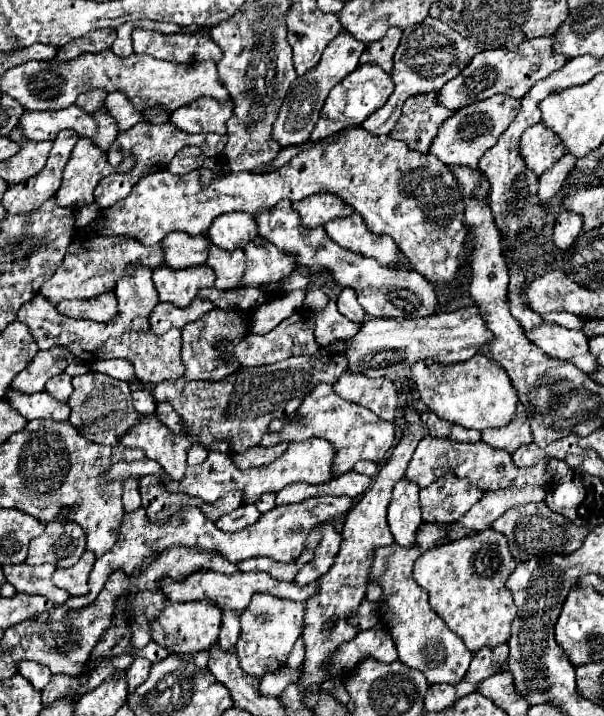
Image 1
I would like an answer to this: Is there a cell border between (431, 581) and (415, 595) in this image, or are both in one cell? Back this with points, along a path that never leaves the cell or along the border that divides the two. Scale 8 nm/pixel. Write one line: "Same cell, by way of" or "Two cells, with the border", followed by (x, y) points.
Two cells, with the border (422, 553), (421, 557), (417, 558), (415, 562), (413, 578), (421, 588), (424, 588), (429, 593), (431, 608), (445, 622)

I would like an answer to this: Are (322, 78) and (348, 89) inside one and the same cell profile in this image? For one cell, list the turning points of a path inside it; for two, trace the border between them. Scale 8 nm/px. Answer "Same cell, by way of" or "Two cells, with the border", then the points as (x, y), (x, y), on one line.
Two cells, with the border (310, 140), (312, 131), (319, 121), (321, 110), (330, 91), (348, 75), (351, 75), (351, 72), (354, 72), (360, 64)

